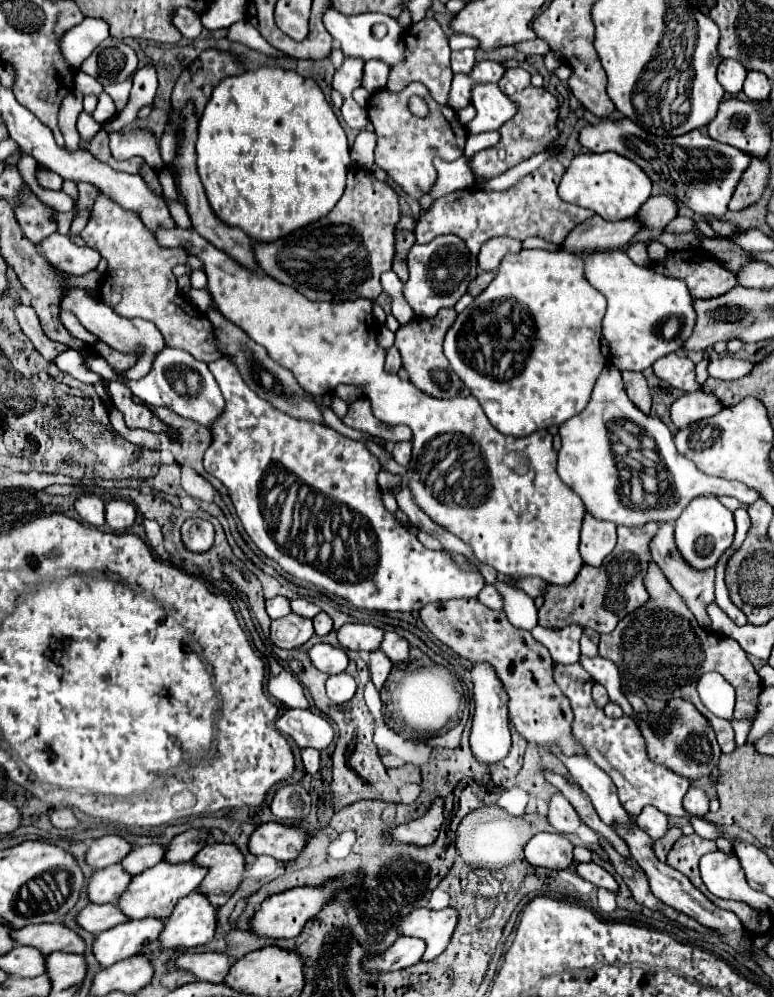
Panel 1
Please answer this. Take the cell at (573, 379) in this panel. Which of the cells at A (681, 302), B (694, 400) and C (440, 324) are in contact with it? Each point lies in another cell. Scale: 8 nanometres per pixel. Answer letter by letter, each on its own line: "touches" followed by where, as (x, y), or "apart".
A: touches (605, 307)
B: apart
C: touches (449, 361)

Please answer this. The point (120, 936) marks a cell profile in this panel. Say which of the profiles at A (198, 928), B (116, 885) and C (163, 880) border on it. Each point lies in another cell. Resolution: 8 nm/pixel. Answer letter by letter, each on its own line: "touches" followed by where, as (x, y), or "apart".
A: touches (160, 929)
B: apart
C: touches (145, 917)

